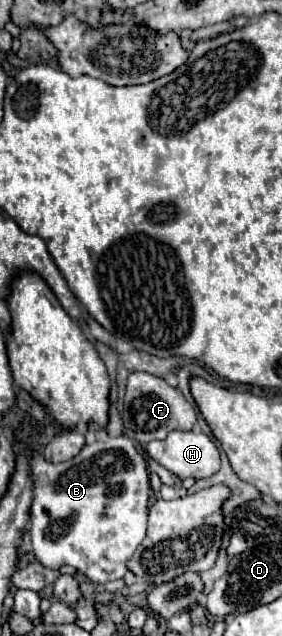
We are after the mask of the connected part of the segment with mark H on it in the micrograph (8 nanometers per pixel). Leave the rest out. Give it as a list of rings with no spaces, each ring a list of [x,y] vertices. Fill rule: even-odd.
[[[189,430],[189,432],[171,432],[165,440],[153,440],[147,444],[147,454],[159,462],[161,466],[165,466],[169,472],[177,474],[179,478],[209,478],[219,470],[219,450],[213,442],[213,438],[209,438],[207,434],[203,434],[201,430]]]

